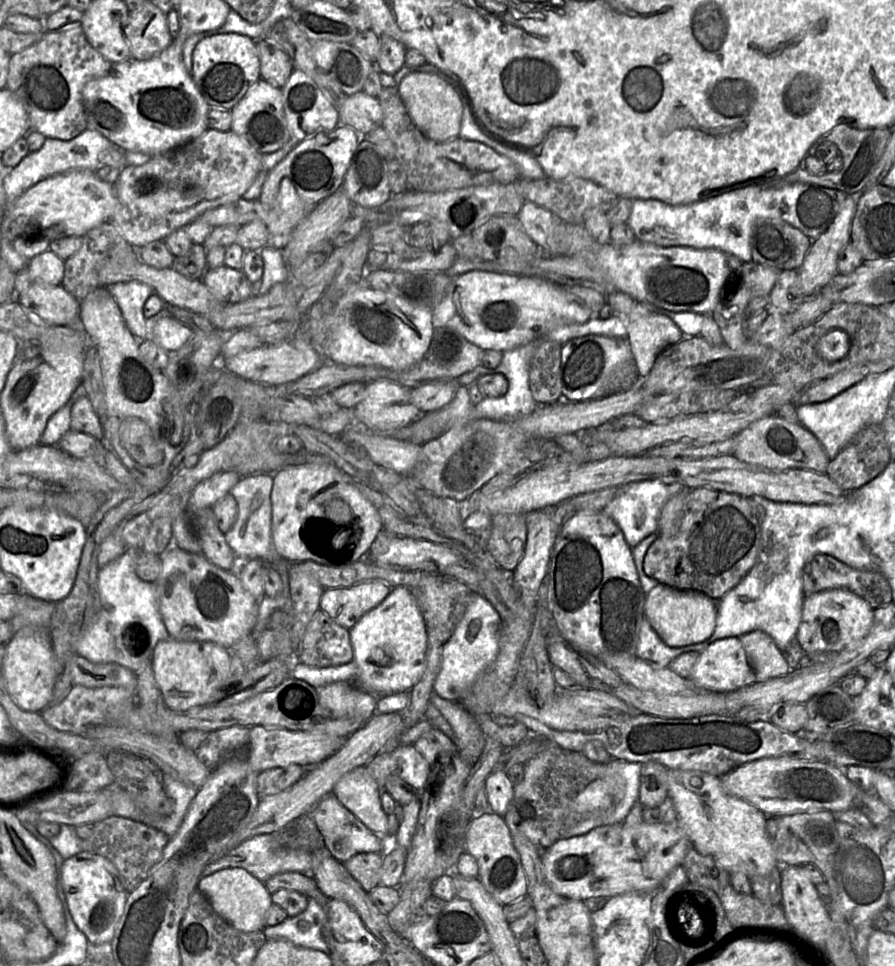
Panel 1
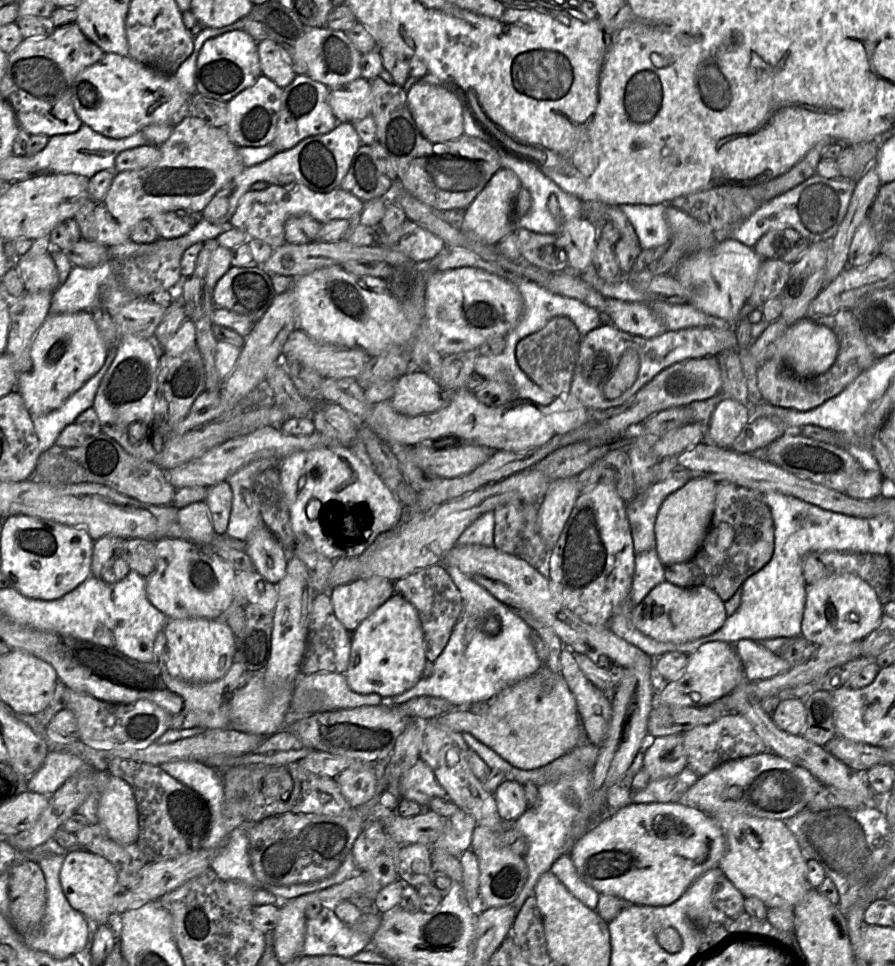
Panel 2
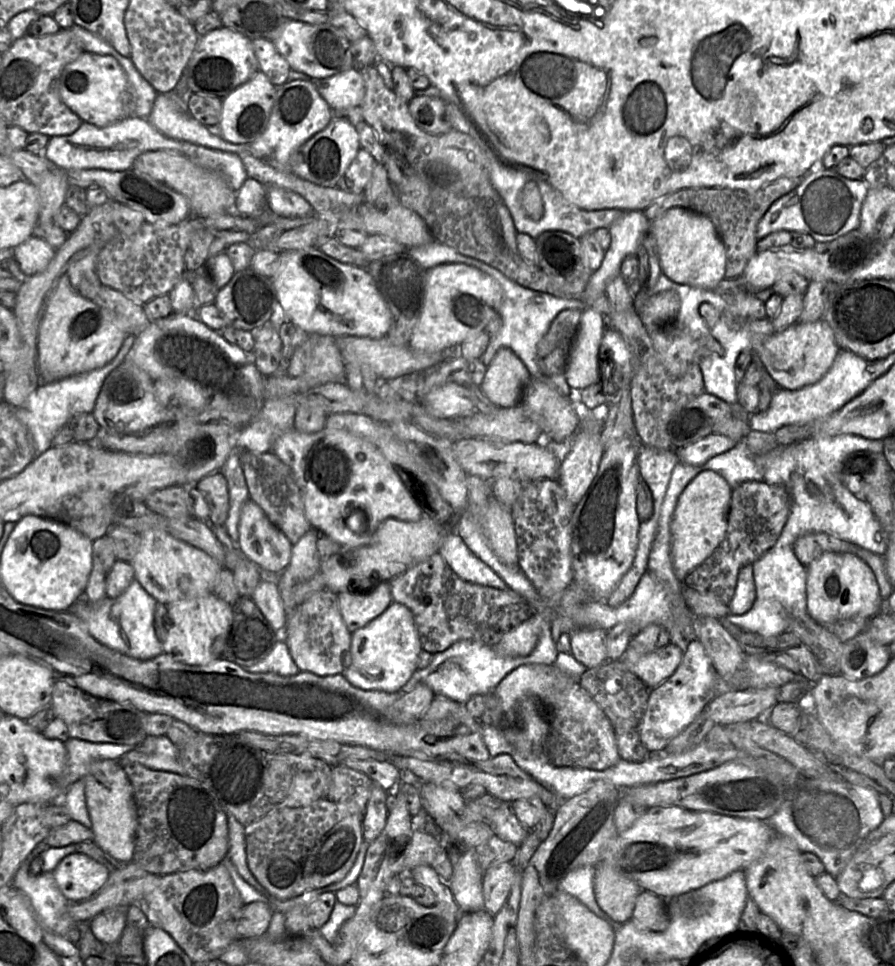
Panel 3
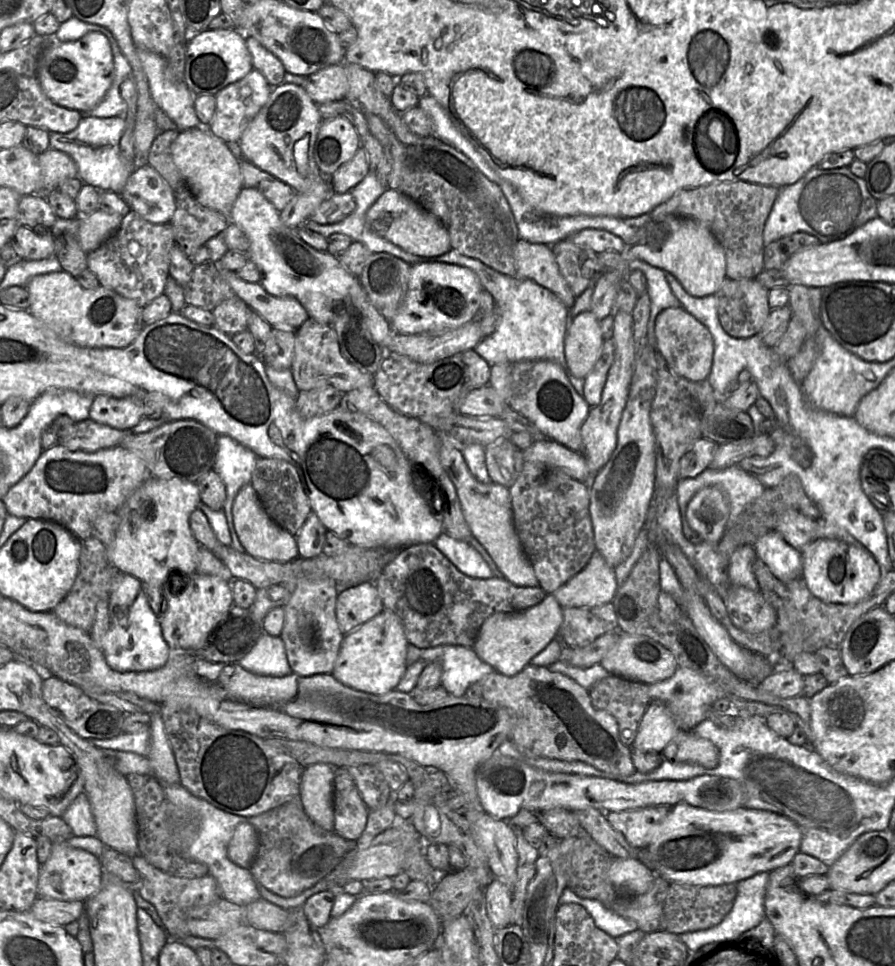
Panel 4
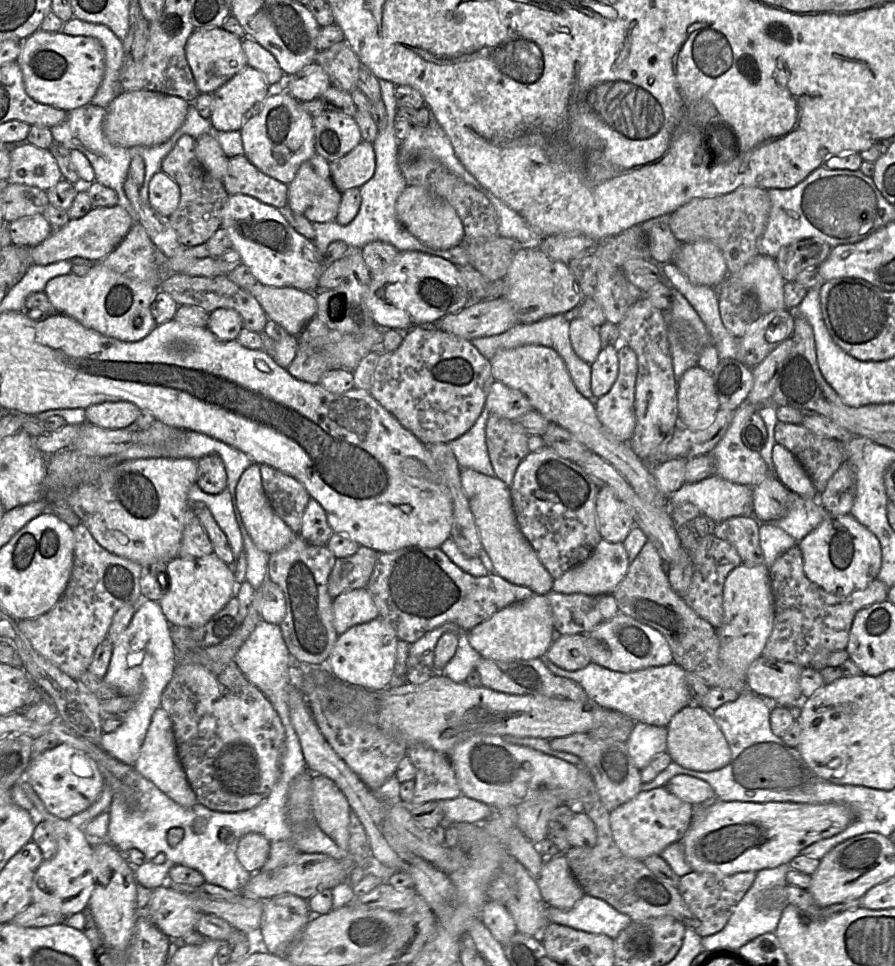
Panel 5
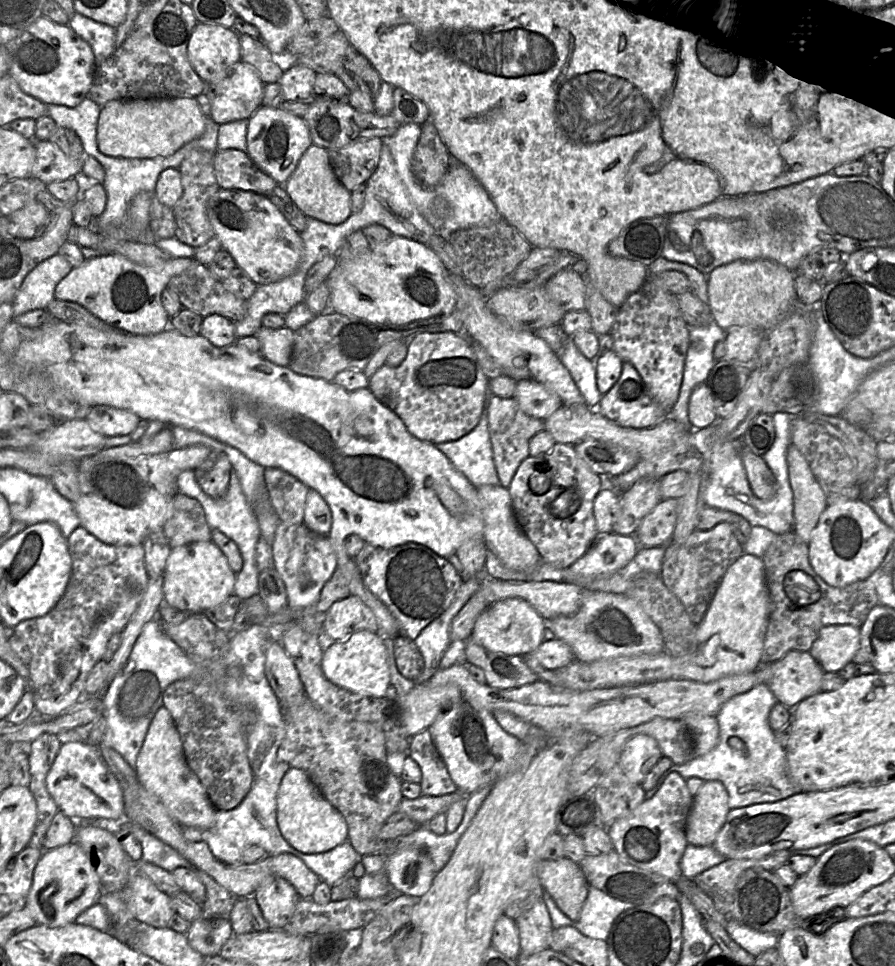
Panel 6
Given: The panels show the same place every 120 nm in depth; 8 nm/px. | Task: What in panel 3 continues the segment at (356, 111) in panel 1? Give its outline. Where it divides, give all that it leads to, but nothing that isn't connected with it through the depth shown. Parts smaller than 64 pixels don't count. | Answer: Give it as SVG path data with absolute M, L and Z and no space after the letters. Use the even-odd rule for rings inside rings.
M357 67L327 78L312 80L332 110L359 107L364 99L365 83Z

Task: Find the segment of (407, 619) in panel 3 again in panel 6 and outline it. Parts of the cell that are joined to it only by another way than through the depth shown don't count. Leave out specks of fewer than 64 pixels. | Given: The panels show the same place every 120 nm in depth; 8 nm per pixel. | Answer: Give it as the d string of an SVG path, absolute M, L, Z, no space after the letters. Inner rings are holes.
M360 630L351 633L343 640L328 641L323 650L322 671L332 683L373 697L384 697L390 685L388 652L384 637L378 632Z

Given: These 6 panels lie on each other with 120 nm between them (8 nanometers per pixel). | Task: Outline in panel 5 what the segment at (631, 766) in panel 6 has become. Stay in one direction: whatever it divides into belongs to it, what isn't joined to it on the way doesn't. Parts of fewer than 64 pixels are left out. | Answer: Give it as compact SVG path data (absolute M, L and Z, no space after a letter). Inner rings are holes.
M636 722L626 745L635 766L641 771L656 756L666 752L668 729L645 722Z

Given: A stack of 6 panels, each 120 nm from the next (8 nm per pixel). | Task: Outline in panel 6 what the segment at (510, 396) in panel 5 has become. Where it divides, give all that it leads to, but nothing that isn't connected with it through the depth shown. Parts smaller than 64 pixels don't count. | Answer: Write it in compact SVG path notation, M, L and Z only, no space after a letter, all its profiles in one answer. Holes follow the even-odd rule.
M531 379L517 381L513 399L524 413L543 420L563 406L557 394Z

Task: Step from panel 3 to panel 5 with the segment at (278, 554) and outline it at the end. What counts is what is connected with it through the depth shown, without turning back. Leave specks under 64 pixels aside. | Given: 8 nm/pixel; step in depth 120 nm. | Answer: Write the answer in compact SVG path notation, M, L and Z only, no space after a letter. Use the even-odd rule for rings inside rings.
M253 463L242 474L236 487L235 503L249 537L259 550L272 555L294 540L296 534L275 513L265 494L258 464Z

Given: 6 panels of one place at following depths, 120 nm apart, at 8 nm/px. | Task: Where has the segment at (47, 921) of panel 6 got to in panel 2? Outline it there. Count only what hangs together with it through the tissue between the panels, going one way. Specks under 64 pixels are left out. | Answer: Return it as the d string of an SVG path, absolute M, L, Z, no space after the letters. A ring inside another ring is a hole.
M80 849L68 852L60 870L60 884L70 906L97 925L107 924L113 917L111 905L116 893L118 873L105 858Z

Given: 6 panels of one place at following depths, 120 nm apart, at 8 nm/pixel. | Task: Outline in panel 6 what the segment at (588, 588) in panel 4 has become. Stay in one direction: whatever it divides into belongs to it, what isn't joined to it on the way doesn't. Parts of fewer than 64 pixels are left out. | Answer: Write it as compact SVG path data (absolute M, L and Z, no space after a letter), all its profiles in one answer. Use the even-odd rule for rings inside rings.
M599 535L586 553L569 566L569 570L586 577L611 574L628 564L639 548L635 535Z

